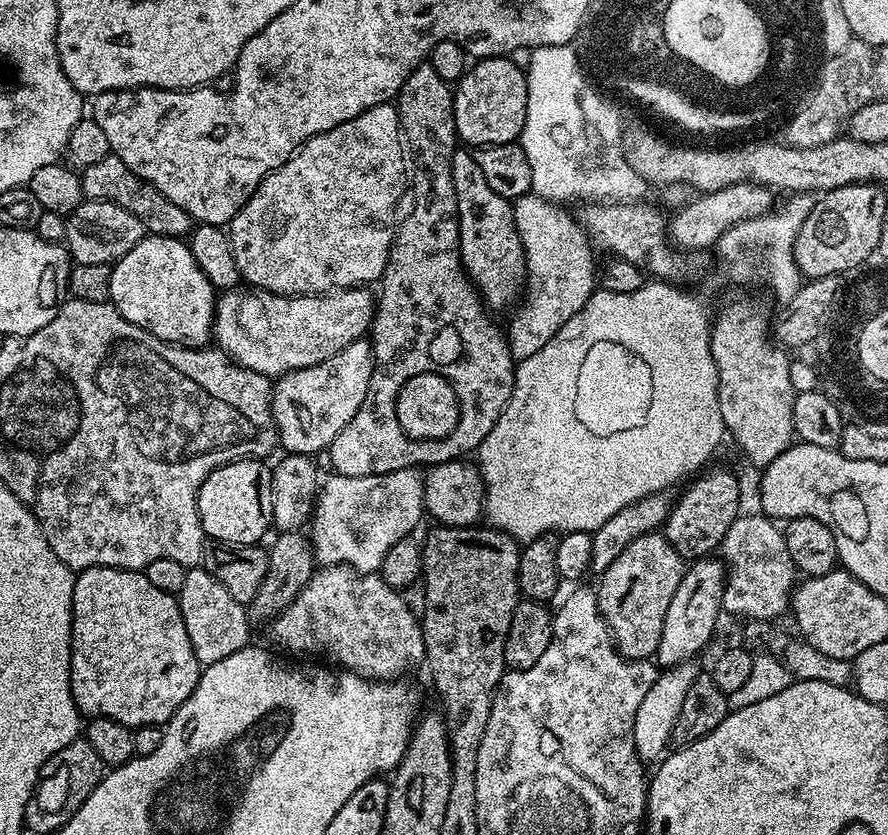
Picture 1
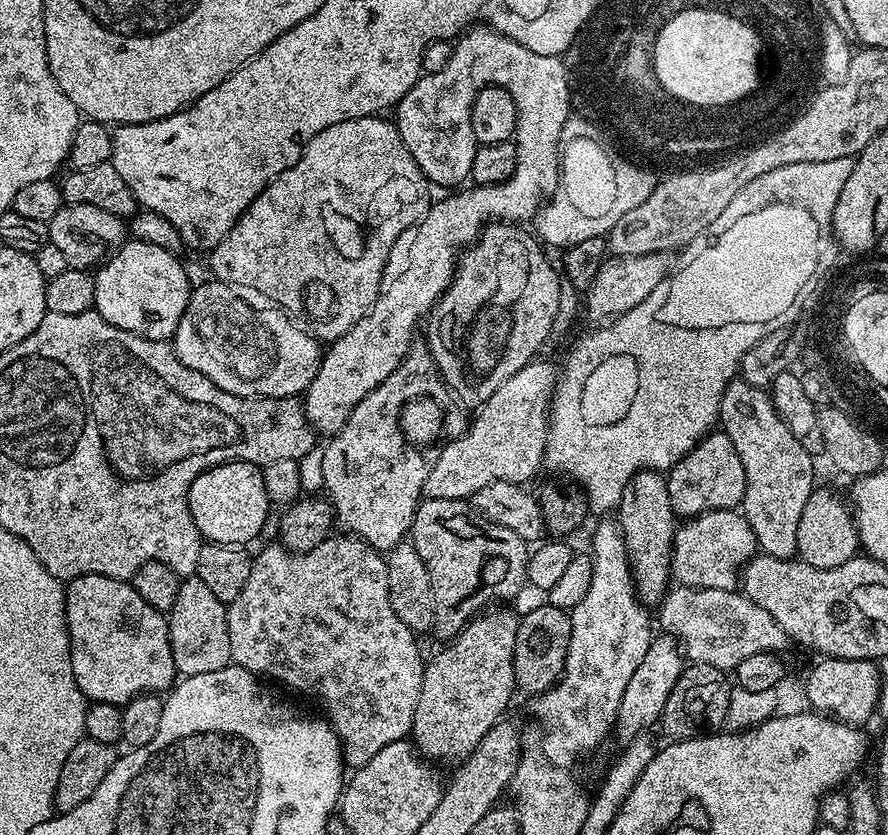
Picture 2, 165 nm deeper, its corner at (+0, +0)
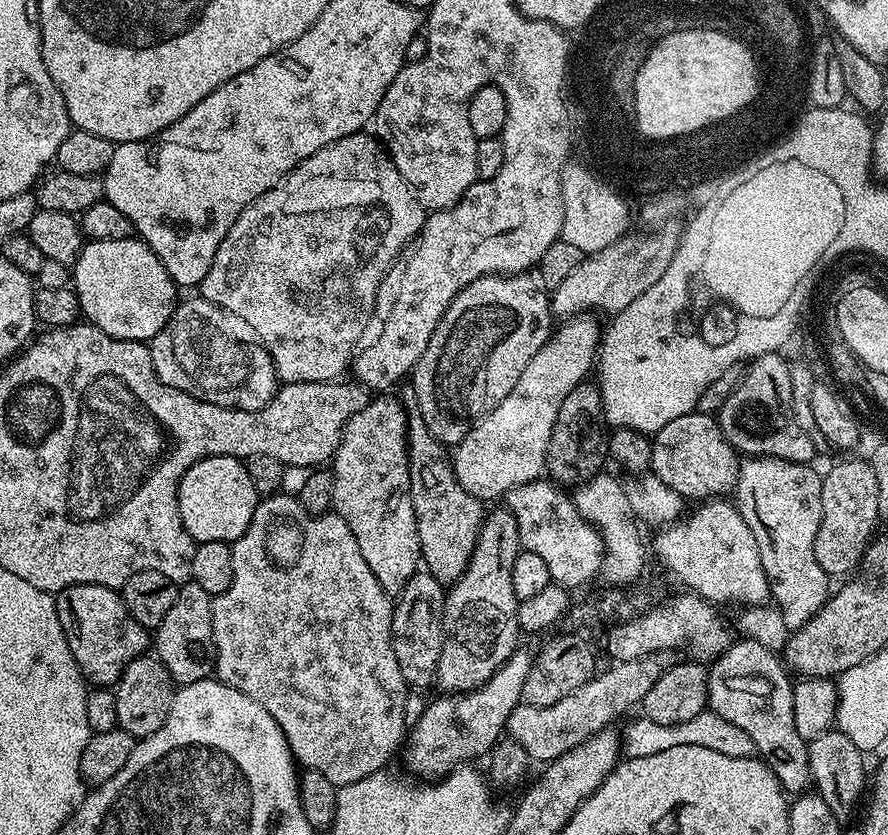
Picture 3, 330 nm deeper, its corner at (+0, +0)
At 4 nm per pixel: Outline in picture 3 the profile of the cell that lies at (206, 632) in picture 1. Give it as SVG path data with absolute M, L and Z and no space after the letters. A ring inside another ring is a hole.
M191 582L179 585L178 598L166 613L166 618L154 629L154 655L166 666L177 685L207 680L216 667L214 626L212 625L213 596L206 594L202 586Z

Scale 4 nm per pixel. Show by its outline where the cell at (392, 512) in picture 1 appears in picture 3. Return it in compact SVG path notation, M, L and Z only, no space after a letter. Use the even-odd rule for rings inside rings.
M592 314L569 316L564 324L555 329L548 340L530 358L530 366L522 370L522 378L518 378L518 386L494 410L490 410L472 425L472 429L455 445L452 452L452 465L456 471L458 482L462 482L465 490L482 502L507 497L510 490L522 486L531 480L541 479L545 471L544 459L548 453L550 434L554 430L554 418L558 418L558 410L562 410L562 401L574 386L585 383L589 379L588 371L593 371L598 360L598 349L602 343L602 324Z

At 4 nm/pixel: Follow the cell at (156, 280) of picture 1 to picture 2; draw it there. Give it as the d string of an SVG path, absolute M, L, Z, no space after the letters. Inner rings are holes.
M129 239L99 265L95 273L95 312L106 318L106 322L145 336L147 340L171 341L193 290L180 258L177 253L162 250L162 246L150 246L150 242Z

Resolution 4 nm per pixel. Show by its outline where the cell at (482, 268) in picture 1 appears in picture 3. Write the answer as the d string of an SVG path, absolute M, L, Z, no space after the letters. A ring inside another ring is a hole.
M517 272L510 276L483 276L470 282L470 286L466 286L466 290L450 302L430 338L430 346L426 346L422 358L418 358L416 367L410 373L410 386L416 392L420 413L430 434L446 445L459 444L477 420L494 410L494 406L509 396L514 386L518 386L522 370L530 366L530 358L538 354L553 331L550 296L535 275Z

